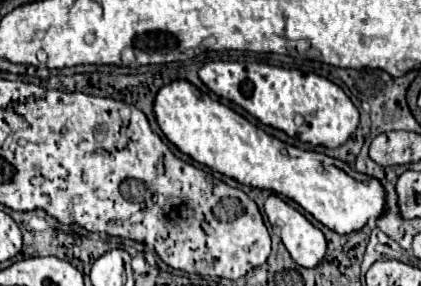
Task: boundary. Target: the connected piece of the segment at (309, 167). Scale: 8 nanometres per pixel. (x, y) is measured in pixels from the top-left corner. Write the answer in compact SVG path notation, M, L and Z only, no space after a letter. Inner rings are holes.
M186 80L162 86L156 94L154 112L164 136L192 160L206 164L240 184L288 196L320 224L338 234L356 232L368 222L368 216L378 218L384 212L384 188L376 178L360 174L326 154L280 142L232 108L202 94Z

